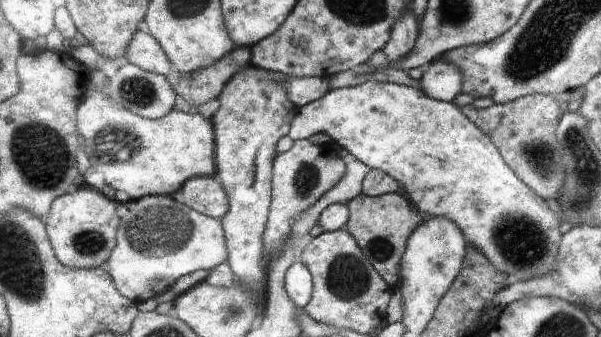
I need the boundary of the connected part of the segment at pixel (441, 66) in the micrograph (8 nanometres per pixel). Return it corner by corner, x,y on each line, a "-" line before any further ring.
437,58
424,69
420,81
418,89
422,89
425,94
445,102
453,102
462,91
463,73
450,60

